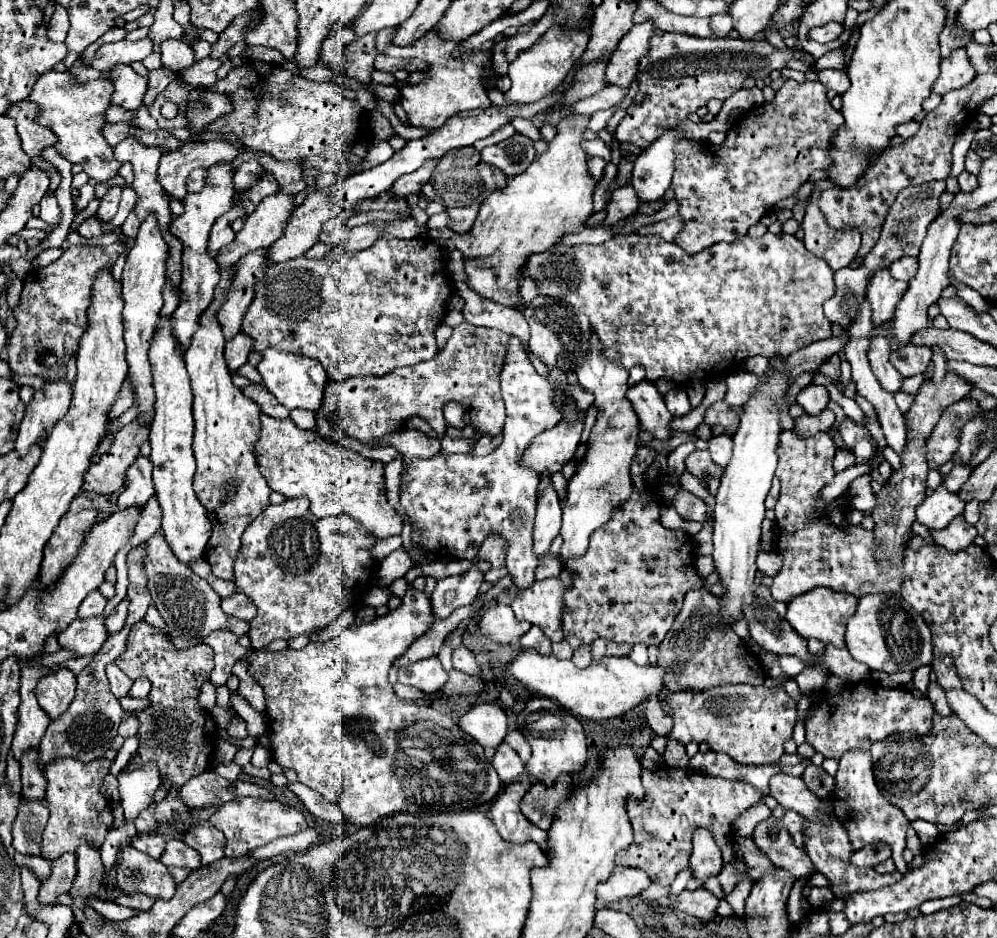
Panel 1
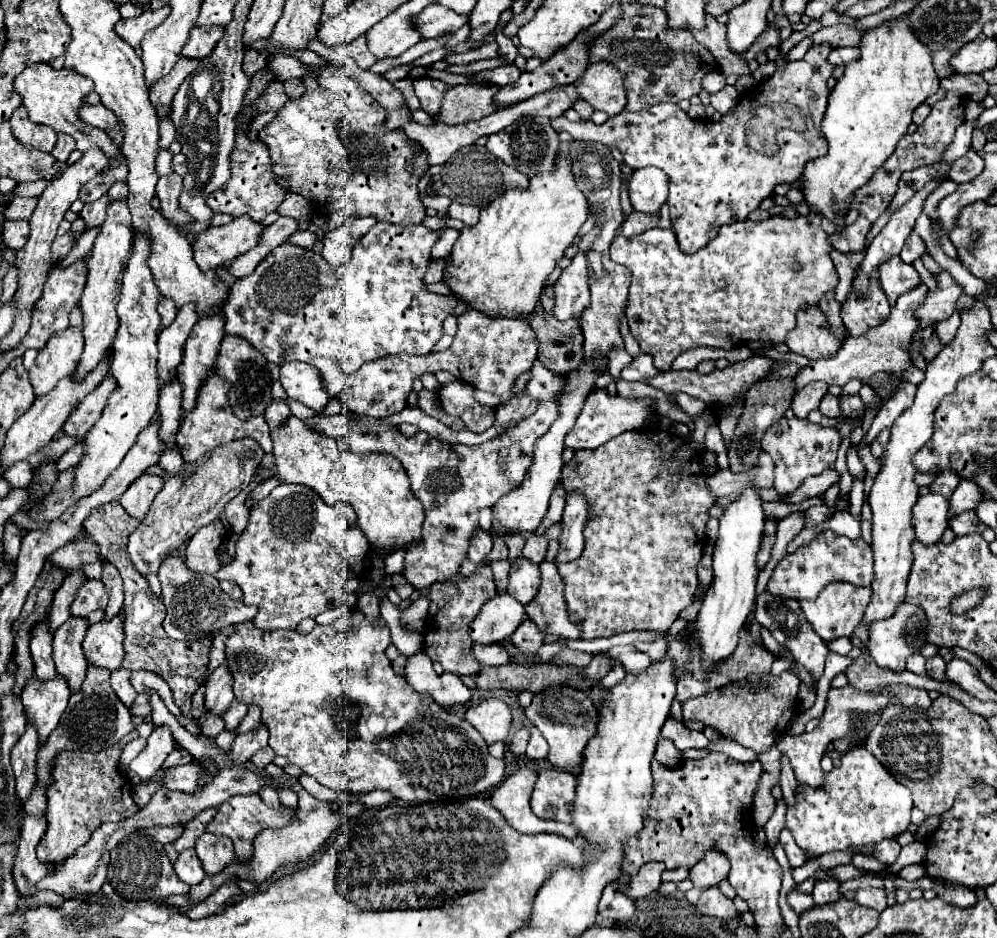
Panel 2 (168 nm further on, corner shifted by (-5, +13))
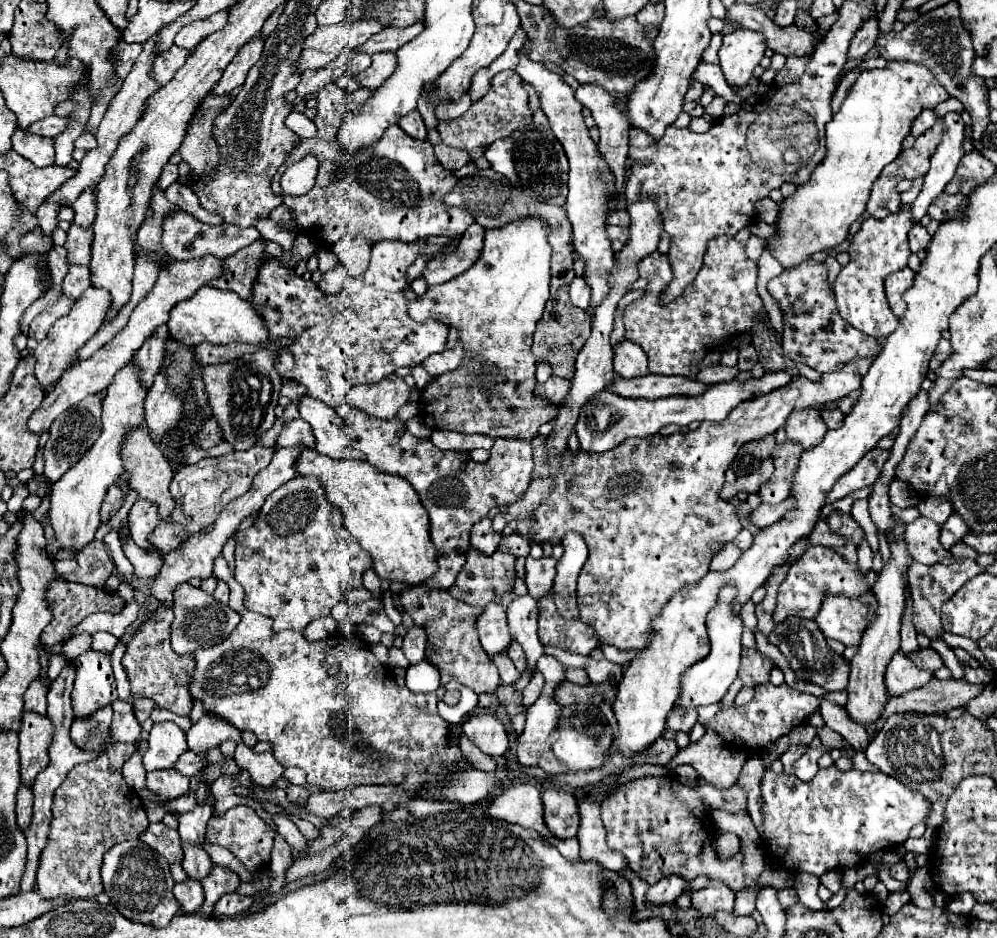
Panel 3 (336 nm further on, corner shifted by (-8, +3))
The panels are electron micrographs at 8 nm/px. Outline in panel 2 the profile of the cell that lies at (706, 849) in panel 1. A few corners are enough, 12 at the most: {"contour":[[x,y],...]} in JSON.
{"contour":[[718,849],[690,869],[694,887],[718,885],[730,861]]}

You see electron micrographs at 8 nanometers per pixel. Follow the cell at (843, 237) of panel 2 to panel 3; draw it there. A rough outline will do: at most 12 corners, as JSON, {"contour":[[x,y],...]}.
{"contour":[[911,205],[863,219],[833,283],[843,319],[875,339],[899,319],[883,281],[907,267]]}

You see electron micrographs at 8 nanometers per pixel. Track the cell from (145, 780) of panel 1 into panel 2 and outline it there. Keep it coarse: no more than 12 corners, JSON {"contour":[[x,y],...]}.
{"contour":[[166,725],[154,727],[148,745],[128,769],[140,779],[156,775],[174,737]]}

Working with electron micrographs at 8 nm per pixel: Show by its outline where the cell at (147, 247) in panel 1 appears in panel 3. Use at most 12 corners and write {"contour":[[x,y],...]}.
{"contour":[[137,369],[107,387],[95,447],[51,485],[49,523],[75,555],[123,473],[119,445],[143,423]]}

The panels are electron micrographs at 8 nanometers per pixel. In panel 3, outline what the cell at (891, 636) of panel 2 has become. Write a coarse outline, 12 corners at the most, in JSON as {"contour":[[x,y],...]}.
{"contour":[[897,653],[885,673],[891,697],[927,685],[929,671]]}

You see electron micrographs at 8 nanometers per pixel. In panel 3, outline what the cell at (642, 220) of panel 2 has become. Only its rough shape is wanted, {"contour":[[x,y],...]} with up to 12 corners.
{"contour":[[607,225],[611,249],[623,249],[627,241],[627,229]]}

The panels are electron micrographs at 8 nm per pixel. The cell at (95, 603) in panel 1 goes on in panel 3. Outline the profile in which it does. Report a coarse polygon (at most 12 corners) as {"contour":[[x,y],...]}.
{"contour":[[69,581],[49,583],[53,619],[43,647],[69,641],[97,611],[121,613],[117,591]]}

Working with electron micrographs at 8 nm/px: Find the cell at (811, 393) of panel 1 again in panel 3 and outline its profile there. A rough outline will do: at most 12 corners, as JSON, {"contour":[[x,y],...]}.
{"contour":[[793,411],[787,439],[813,449],[827,431],[821,413]]}

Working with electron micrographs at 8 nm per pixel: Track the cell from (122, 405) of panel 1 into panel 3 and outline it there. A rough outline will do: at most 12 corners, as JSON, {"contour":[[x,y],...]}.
{"contour":[[101,395],[49,427],[45,477],[55,483],[101,435]]}

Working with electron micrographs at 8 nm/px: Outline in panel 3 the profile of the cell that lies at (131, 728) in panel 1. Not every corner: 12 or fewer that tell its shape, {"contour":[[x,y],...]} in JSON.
{"contour":[[135,699],[137,721],[149,719],[153,705],[149,699]]}

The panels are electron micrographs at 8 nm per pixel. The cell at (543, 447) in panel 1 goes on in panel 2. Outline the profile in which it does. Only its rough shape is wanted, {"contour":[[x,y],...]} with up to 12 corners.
{"contour":[[588,395],[570,449],[596,449],[642,429],[654,415],[650,399]]}

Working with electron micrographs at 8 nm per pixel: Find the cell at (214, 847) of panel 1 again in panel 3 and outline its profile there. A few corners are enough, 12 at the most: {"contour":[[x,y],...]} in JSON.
{"contour":[[219,865],[203,879],[201,911],[213,915],[215,903],[239,887],[239,877]]}

